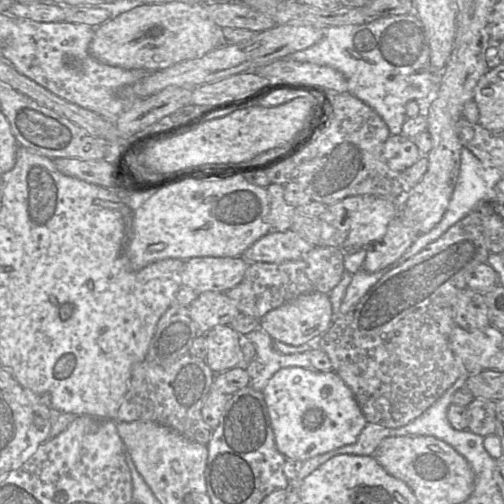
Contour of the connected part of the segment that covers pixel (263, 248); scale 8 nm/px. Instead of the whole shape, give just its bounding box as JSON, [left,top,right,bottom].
[242,230,314,263]

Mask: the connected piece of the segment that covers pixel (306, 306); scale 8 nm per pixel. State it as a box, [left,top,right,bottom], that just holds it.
[260,294,333,346]

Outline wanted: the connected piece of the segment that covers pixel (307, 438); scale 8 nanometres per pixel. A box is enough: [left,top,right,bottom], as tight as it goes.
[262,366,367,462]

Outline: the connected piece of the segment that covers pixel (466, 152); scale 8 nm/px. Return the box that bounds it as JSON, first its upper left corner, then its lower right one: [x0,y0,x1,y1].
[391,147,503,270]

